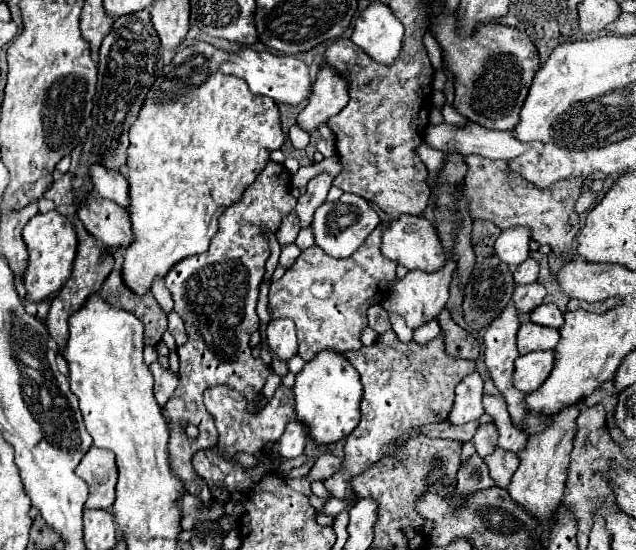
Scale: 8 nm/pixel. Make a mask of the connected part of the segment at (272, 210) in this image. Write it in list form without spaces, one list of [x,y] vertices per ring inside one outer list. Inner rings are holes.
[[[268,161],[266,169],[244,191],[240,201],[232,203],[220,215],[220,229],[212,237],[210,249],[202,255],[182,259],[182,263],[176,263],[166,273],[166,287],[172,293],[174,311],[184,319],[188,333],[188,341],[178,347],[180,385],[162,409],[170,431],[170,469],[182,481],[184,491],[188,495],[196,495],[206,507],[210,507],[212,495],[206,481],[202,481],[192,469],[190,459],[200,449],[210,449],[218,443],[218,429],[214,427],[214,417],[202,403],[202,393],[214,385],[228,385],[244,393],[250,409],[254,409],[254,401],[262,393],[268,375],[274,373],[272,367],[268,367],[260,357],[252,357],[250,347],[250,335],[252,331],[258,331],[260,323],[256,303],[260,283],[264,279],[264,263],[270,257],[268,239],[260,233],[260,229],[266,225],[266,229],[276,233],[282,217],[294,207],[296,197],[290,195],[290,173],[282,163]],[[182,423],[196,425],[198,437],[188,437],[186,425]]]

